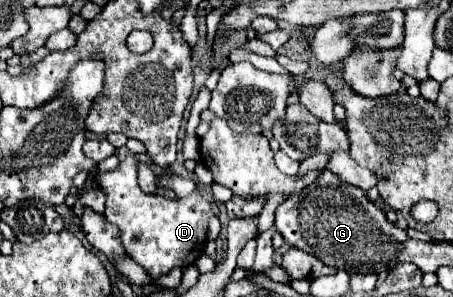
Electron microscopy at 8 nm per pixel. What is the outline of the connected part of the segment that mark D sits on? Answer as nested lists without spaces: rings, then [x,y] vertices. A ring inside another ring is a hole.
[[[133,155],[125,157],[119,169],[101,173],[95,179],[107,195],[105,217],[119,227],[125,253],[135,259],[149,277],[157,279],[169,273],[173,267],[185,269],[201,257],[201,249],[207,241],[209,217],[213,215],[213,211],[209,201],[203,199],[199,191],[177,201],[143,193],[137,185],[137,159]]]

